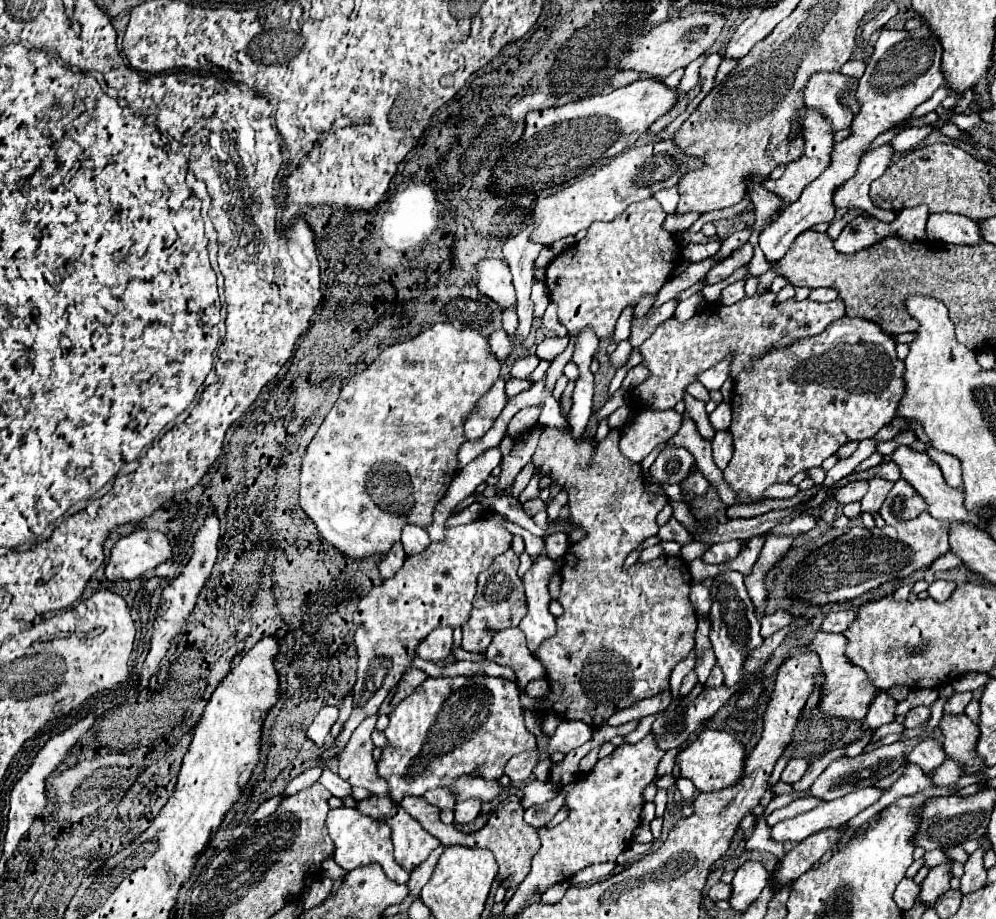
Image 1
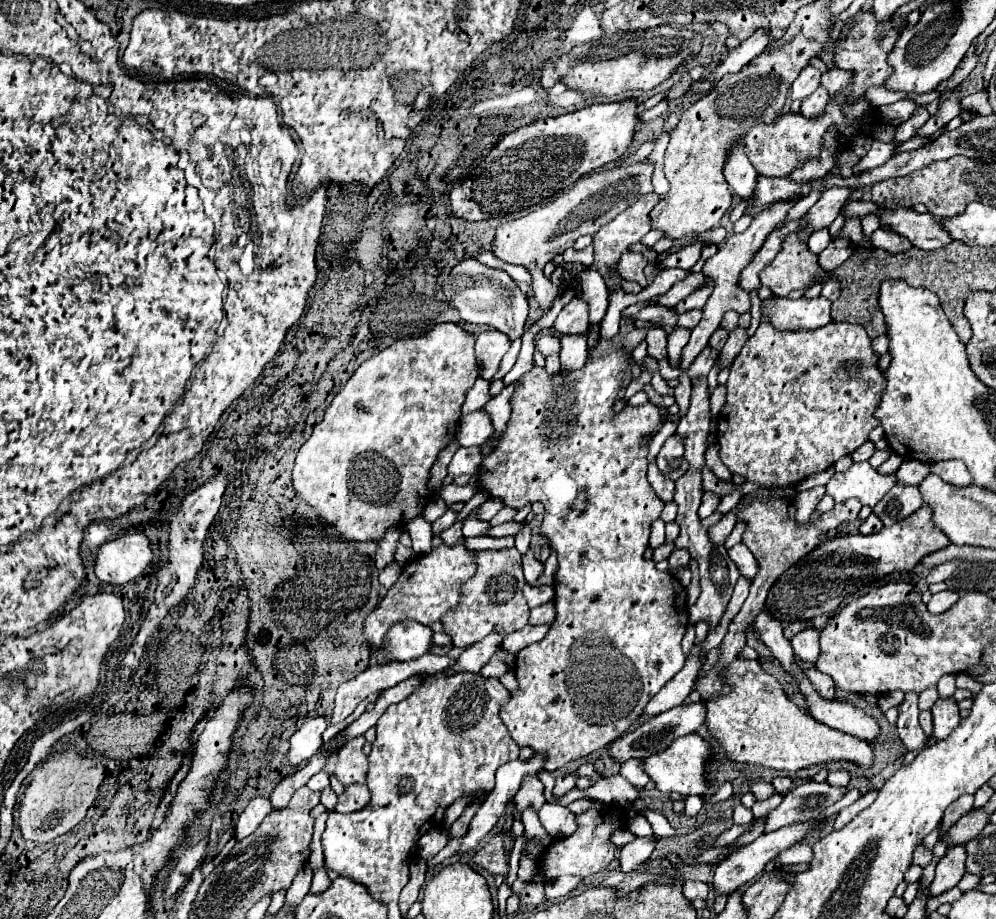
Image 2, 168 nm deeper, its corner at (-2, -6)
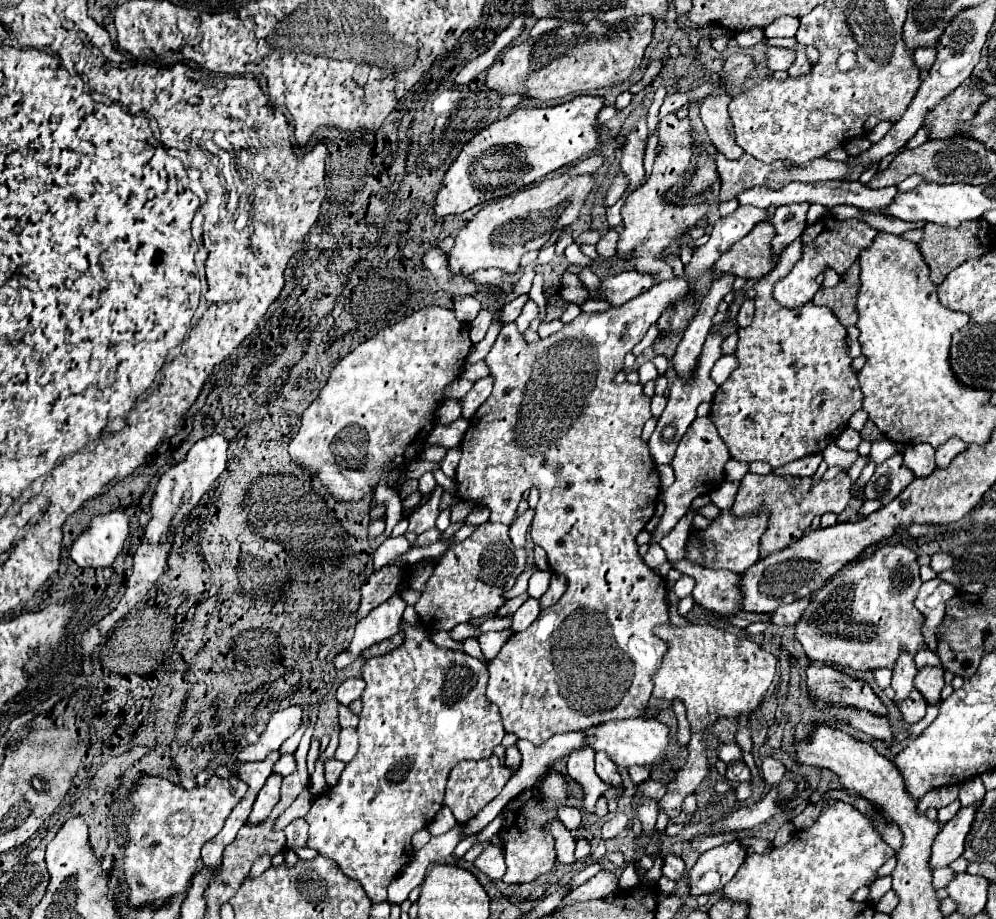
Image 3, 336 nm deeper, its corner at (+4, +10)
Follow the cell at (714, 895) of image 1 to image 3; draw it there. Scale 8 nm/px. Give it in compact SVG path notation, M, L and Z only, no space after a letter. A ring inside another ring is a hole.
M666 854L664 856L664 866L662 866L662 876L670 880L680 880L684 878L684 860L676 854Z

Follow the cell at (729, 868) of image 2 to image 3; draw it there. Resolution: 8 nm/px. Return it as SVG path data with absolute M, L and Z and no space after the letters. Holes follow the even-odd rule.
M738 840L704 852L698 862L686 872L688 892L692 896L718 892L732 880L744 858L746 850L740 846Z

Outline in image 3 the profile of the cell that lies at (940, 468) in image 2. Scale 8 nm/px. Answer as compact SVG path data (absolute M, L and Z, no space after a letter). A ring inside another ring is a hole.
M950 438L946 444L942 444L936 450L936 464L938 464L938 468L946 468L952 462L952 458L956 458L964 450L966 450L966 444L960 438Z

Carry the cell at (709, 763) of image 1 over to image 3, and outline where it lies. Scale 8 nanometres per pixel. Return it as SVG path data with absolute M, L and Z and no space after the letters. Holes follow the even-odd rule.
M632 718L632 720L612 720L606 724L598 724L590 730L582 730L586 734L586 744L596 752L606 752L618 766L630 768L634 764L650 764L660 766L668 746L668 726L650 720L650 718Z

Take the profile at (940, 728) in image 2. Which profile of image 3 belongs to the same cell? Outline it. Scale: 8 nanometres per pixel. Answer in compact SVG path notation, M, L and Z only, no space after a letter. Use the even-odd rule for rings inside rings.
M920 668L914 676L914 688L922 692L928 704L940 702L940 690L944 688L944 670L942 668Z

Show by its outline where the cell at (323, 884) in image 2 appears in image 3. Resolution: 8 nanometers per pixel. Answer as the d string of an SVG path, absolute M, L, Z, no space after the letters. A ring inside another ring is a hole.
M303 818L293 820L284 829L286 836L286 845L291 847L304 847L307 846L308 840L308 824Z

